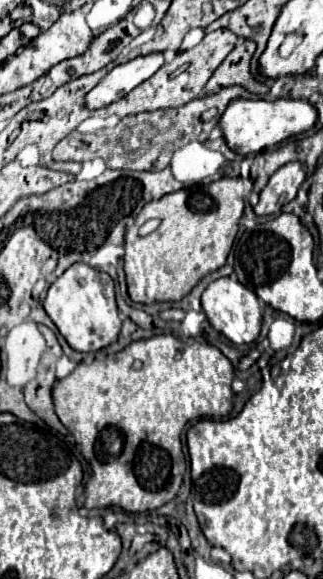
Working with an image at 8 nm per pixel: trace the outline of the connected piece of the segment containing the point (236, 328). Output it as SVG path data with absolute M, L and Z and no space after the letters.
M235 278L213 280L201 296L201 306L203 306L203 312L209 320L209 324L217 332L221 332L225 338L229 338L233 344L251 344L259 336L261 320L263 320L259 298L255 296L255 292L251 292L249 288L239 284Z

